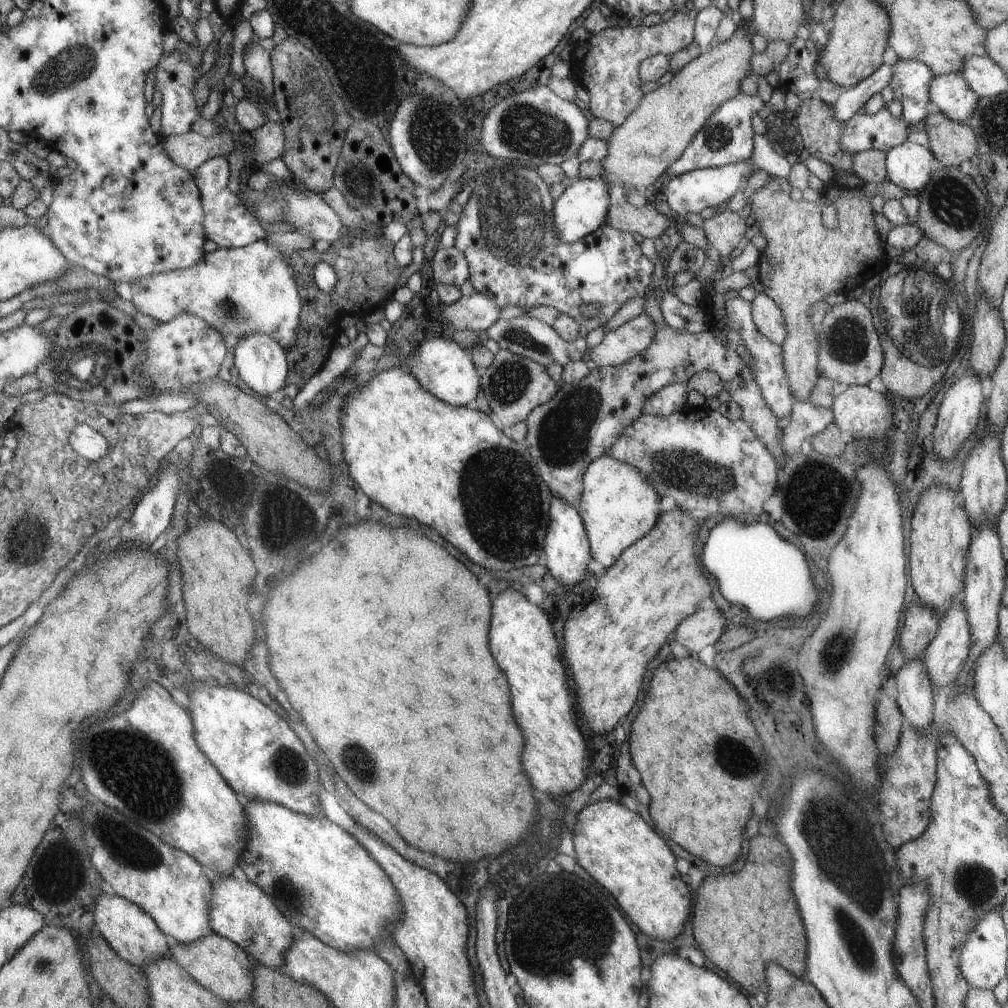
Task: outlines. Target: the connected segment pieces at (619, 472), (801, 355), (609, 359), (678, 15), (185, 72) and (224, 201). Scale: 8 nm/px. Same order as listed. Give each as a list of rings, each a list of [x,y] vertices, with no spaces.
[[[604,455],[593,460],[583,475],[583,495],[578,508],[584,518],[592,558],[605,569],[612,567],[621,550],[652,531],[659,516],[657,492],[651,482],[639,470]]]
[[[769,177],[763,188],[757,192],[748,192],[747,203],[751,208],[750,216],[759,222],[759,233],[765,236],[767,242],[765,249],[759,253],[757,265],[759,274],[757,280],[763,286],[766,296],[779,306],[781,313],[784,314],[784,322],[787,326],[787,335],[781,344],[784,349],[784,372],[789,382],[789,388],[792,390],[792,398],[797,398],[799,402],[808,402],[809,394],[815,386],[819,377],[818,372],[818,347],[820,342],[816,334],[816,325],[809,320],[807,322],[807,308],[815,302],[821,300],[825,294],[837,292],[839,297],[844,297],[849,291],[861,285],[865,278],[870,278],[871,260],[875,256],[875,266],[877,262],[881,264],[883,260],[883,246],[875,236],[875,226],[873,226],[873,214],[869,208],[870,197],[864,194],[861,188],[847,188],[831,180],[831,184],[823,188],[823,196],[835,206],[837,212],[837,227],[825,228],[821,222],[821,204],[819,202],[806,202],[804,199],[791,200],[789,198],[789,188],[787,181],[780,177]]]
[[[644,312],[617,326],[615,330],[609,330],[603,340],[593,346],[587,352],[589,354],[591,368],[615,367],[640,355],[649,347],[656,335],[657,328],[649,316]]]
[[[696,8],[675,11],[667,22],[655,26],[609,27],[590,34],[589,38],[572,46],[575,76],[588,93],[588,110],[593,117],[605,120],[614,128],[620,126],[639,106],[643,94],[639,78],[639,65],[650,55],[671,56],[688,47],[695,38]]]
[[[195,42],[188,44],[185,59],[181,58],[181,50],[175,48],[166,56],[163,56],[154,68],[154,90],[161,93],[161,129],[159,134],[164,138],[170,135],[186,134],[191,127],[192,121],[196,117],[197,110],[192,98],[192,90],[195,81],[194,73],[200,65],[199,54],[195,52]]]
[[[225,156],[205,160],[193,172],[203,210],[203,230],[205,230],[206,240],[214,242],[218,247],[227,249],[243,247],[268,236],[260,223],[249,213],[249,210],[239,202],[237,194],[233,194],[227,189],[229,170]]]

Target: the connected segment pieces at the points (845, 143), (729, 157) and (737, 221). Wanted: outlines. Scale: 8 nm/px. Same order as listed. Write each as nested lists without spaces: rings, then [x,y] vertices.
[[[885,108],[880,109],[876,114],[867,114],[862,109],[856,112],[843,124],[842,134],[839,137],[842,152],[851,156],[870,149],[885,154],[901,142],[905,142],[905,121],[901,117],[893,117]]]
[[[738,91],[726,103],[722,103],[709,116],[707,123],[698,131],[692,143],[685,148],[680,159],[675,160],[668,169],[668,176],[672,178],[676,175],[682,175],[685,172],[694,169],[707,169],[712,167],[724,167],[727,164],[739,163],[749,160],[754,148],[753,128],[751,128],[751,118],[755,116],[763,107],[763,100],[758,94],[747,95],[742,91]]]
[[[725,210],[704,220],[701,228],[711,252],[720,258],[727,258],[744,239],[747,226],[740,215]]]

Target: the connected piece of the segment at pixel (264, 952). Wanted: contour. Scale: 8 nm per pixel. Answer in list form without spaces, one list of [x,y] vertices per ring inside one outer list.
[[[231,875],[215,877],[208,916],[212,933],[231,940],[261,965],[275,969],[283,966],[284,956],[294,942],[294,930],[259,886]]]

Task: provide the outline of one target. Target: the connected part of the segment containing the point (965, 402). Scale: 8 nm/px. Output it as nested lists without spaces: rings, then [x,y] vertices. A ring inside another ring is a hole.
[[[964,366],[964,371],[959,378],[948,386],[938,409],[938,414],[933,426],[933,450],[937,452],[937,456],[949,460],[951,456],[957,456],[957,452],[961,450],[962,443],[971,435],[971,430],[975,428],[975,422],[979,418],[979,410],[983,404],[983,396],[981,396],[981,384],[979,378]]]

